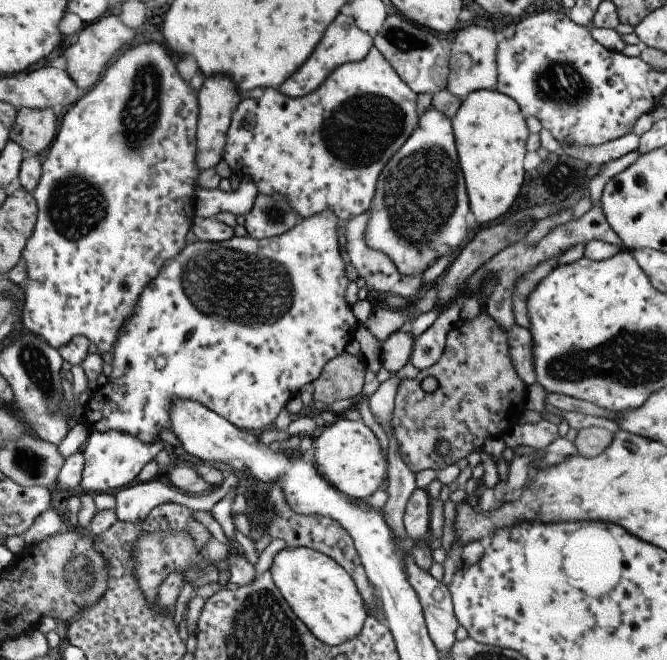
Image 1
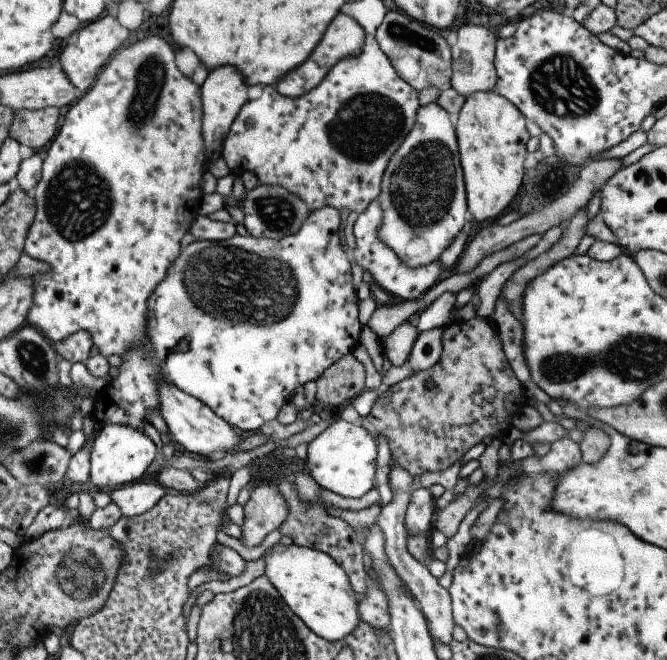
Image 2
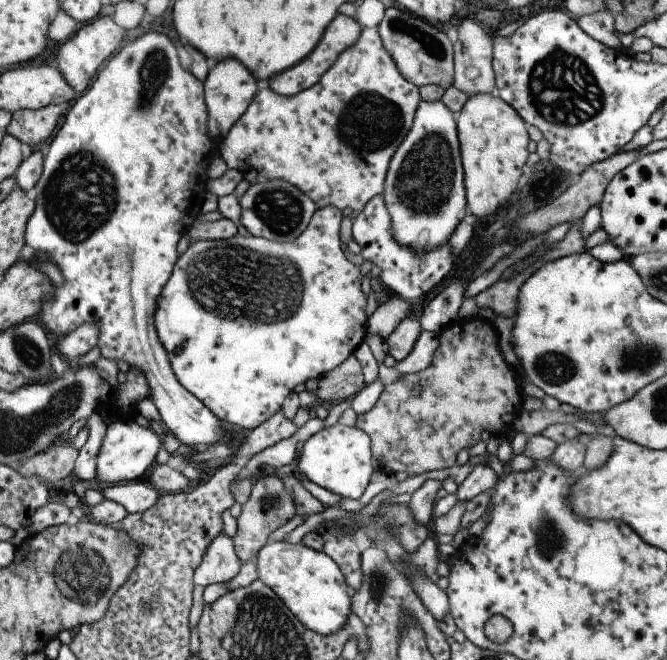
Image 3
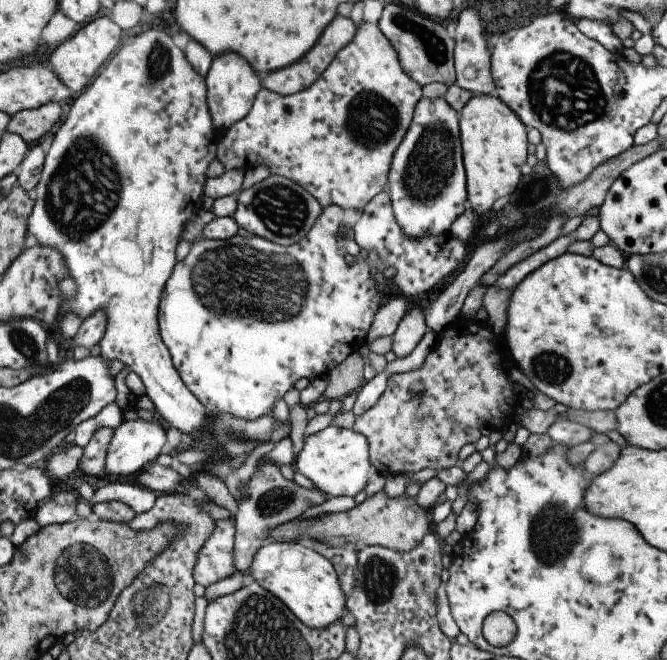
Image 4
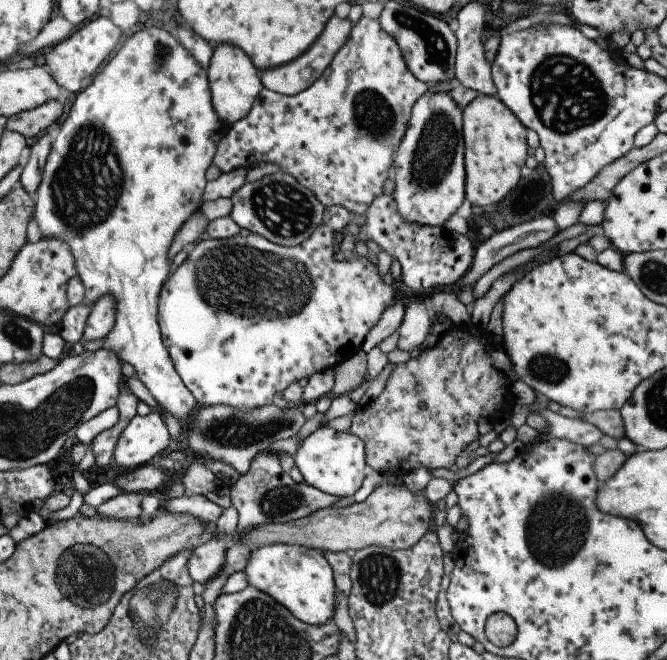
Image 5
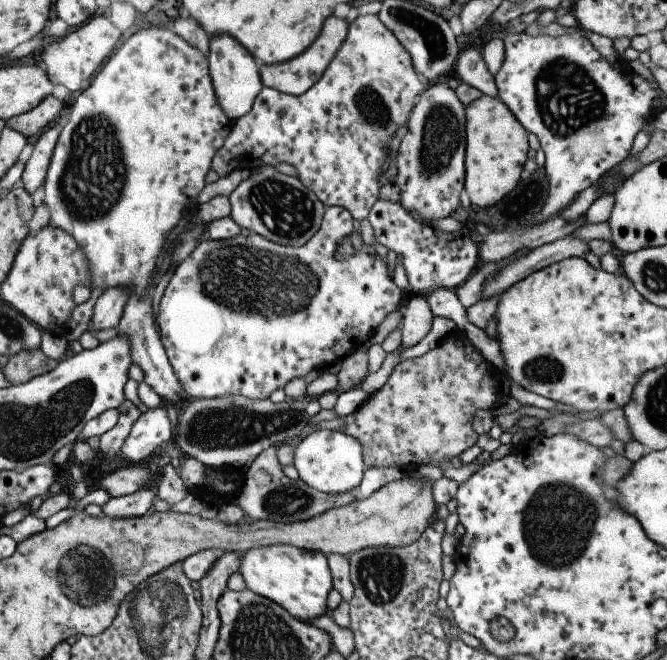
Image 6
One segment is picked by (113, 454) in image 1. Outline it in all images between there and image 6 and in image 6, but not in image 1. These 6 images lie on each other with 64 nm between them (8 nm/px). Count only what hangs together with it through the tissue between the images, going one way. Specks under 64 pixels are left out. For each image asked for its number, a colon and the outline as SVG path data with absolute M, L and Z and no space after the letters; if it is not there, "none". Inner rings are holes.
2: M107 424L103 430L95 436L95 442L91 446L91 484L97 488L119 488L123 484L139 482L147 470L147 466L153 462L157 454L155 444L137 428L123 426L123 424Z
3: M117 420L113 424L107 422L107 432L97 458L97 478L105 484L123 484L127 480L137 482L153 464L159 446L163 446L163 440L159 440L151 428L143 428L133 420Z
4: M155 416L153 422L145 422L141 418L137 420L123 420L123 424L119 424L113 432L113 438L109 442L107 448L107 456L105 456L105 470L103 476L135 476L141 470L145 470L151 462L155 462L155 458L159 454L163 454L167 450L167 440L165 440L165 430L159 426L159 418Z
5: M157 408L147 416L135 416L117 440L111 464L123 466L131 472L139 466L157 462L159 452L171 442L163 416L165 414Z
6: M161 404L155 410L147 410L131 424L129 436L123 440L119 452L125 462L137 464L147 456L151 456L155 448L159 448L163 442L169 440L173 440L173 430L167 418L167 410Z

